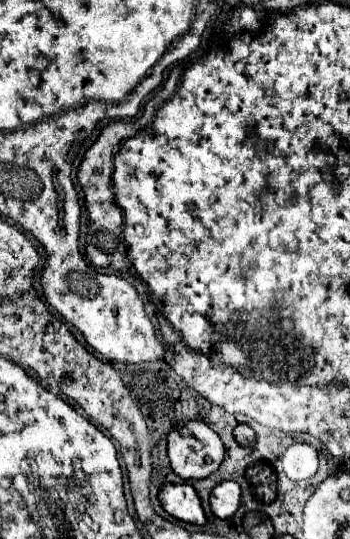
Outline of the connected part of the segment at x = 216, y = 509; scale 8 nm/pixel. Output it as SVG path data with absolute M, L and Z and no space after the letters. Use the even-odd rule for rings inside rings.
M222 481L212 489L212 513L220 519L230 519L240 507L240 485L236 481Z

